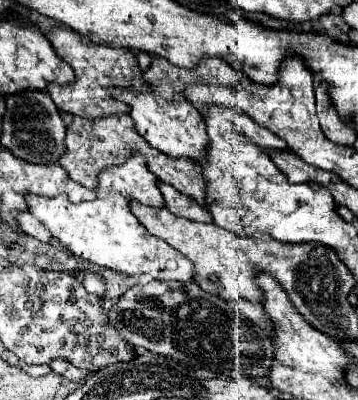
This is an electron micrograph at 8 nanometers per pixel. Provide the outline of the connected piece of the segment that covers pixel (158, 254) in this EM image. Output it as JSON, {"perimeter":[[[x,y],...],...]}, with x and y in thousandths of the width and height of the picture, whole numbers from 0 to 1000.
{"perimeter":[[[366,383],[360,398],[338,413],[293,418],[271,438],[271,468],[260,478],[271,498],[232,508],[198,508],[182,488],[109,493],[75,483],[70,498],[81,533],[98,538],[142,583],[142,593],[159,598],[209,643],[243,648],[277,668],[299,668],[349,688],[422,688],[444,703],[539,698],[539,658],[500,628],[489,628],[472,608],[455,608],[455,598],[416,588],[416,578],[360,528],[360,503],[372,498],[388,498],[394,508],[416,508],[427,518],[455,518],[439,448],[422,443],[388,383]]]}

